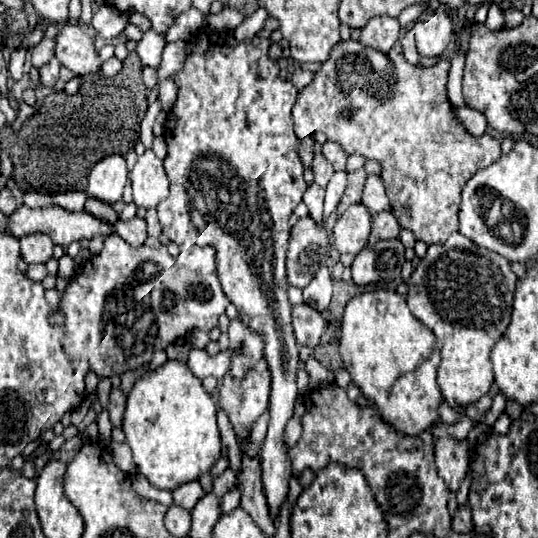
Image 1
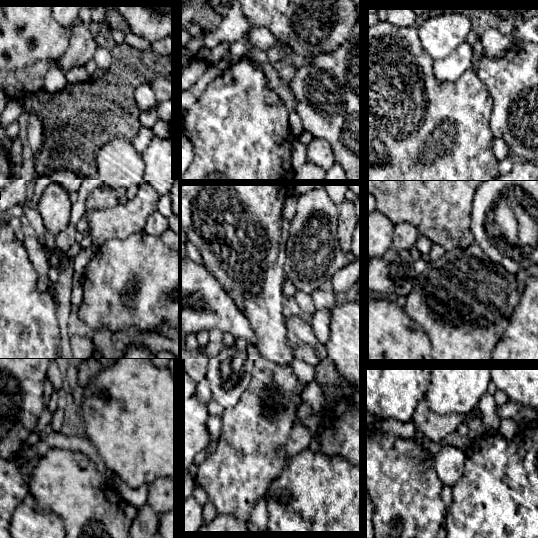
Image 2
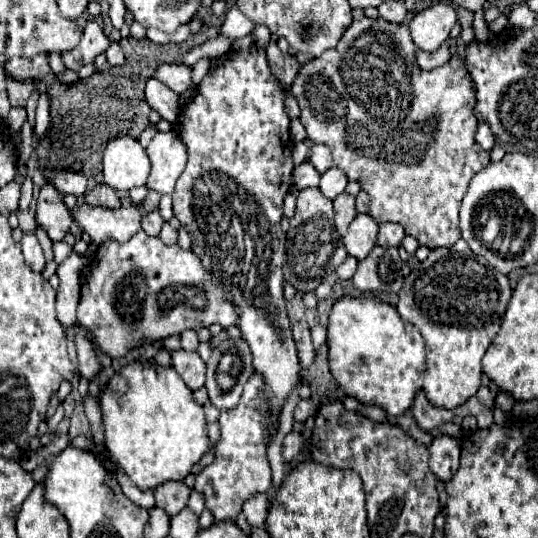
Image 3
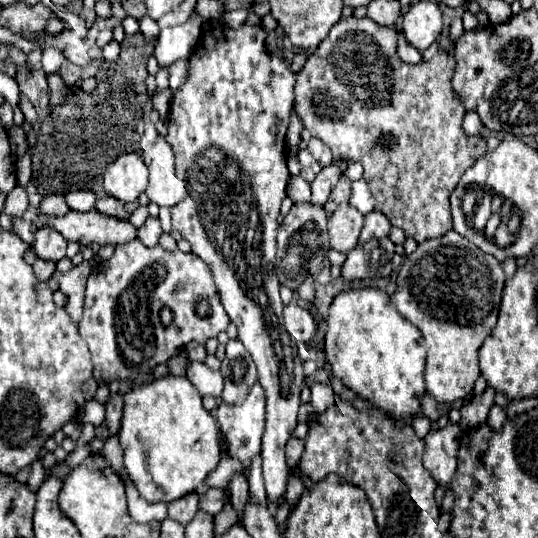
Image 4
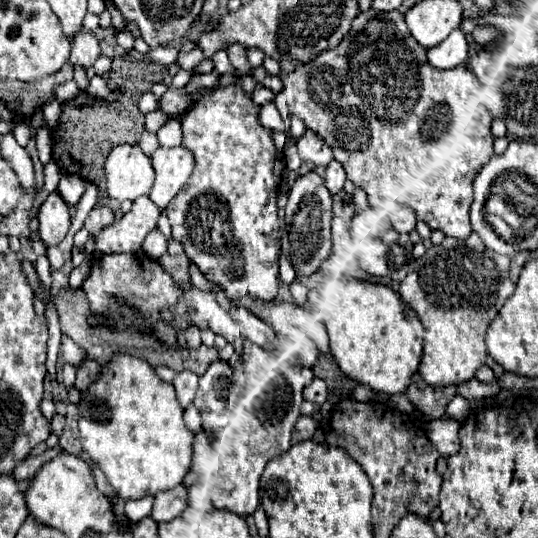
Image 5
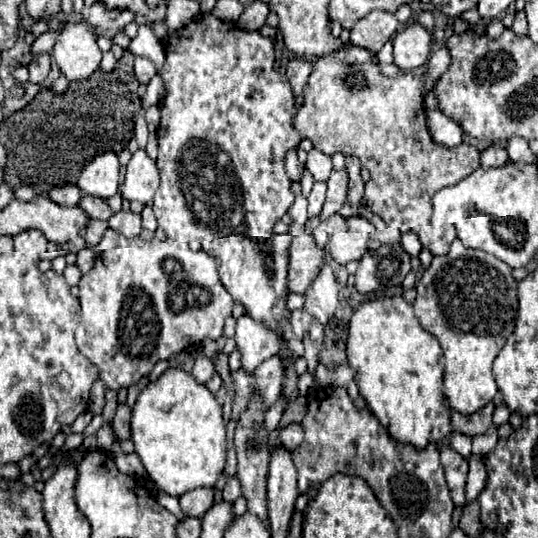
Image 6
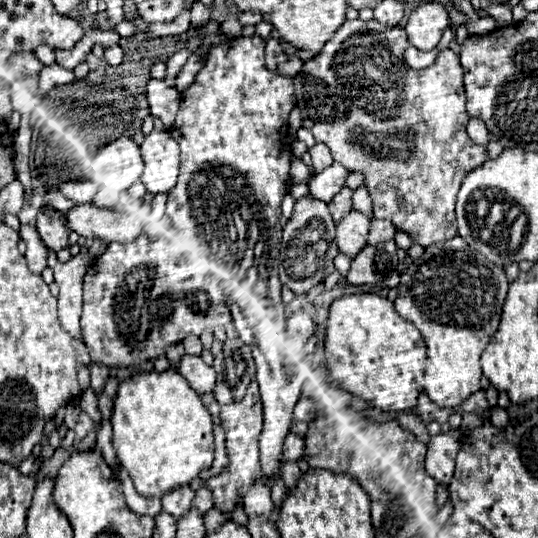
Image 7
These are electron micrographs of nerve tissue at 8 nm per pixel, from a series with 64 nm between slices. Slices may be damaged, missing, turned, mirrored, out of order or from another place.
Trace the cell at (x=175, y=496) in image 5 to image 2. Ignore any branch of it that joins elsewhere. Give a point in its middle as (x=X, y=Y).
(x=166, y=493)

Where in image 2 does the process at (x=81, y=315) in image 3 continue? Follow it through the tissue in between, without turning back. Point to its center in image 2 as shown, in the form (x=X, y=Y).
(x=140, y=283)

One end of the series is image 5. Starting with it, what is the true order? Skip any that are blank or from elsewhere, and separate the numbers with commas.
5, 2, 3, 7, 4, 1, 6

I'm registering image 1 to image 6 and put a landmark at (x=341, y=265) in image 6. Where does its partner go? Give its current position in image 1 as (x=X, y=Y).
(x=336, y=259)

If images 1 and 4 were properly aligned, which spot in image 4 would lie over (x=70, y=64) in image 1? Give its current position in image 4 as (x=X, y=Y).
(x=82, y=66)

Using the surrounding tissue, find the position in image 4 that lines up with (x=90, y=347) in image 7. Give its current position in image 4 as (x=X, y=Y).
(x=93, y=352)

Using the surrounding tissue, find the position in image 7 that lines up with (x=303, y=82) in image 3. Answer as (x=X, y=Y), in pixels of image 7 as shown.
(x=300, y=78)

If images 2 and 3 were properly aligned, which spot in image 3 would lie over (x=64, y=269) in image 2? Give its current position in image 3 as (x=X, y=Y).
(x=65, y=270)

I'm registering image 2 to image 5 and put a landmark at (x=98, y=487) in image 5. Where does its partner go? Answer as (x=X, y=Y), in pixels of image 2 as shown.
(x=96, y=473)

